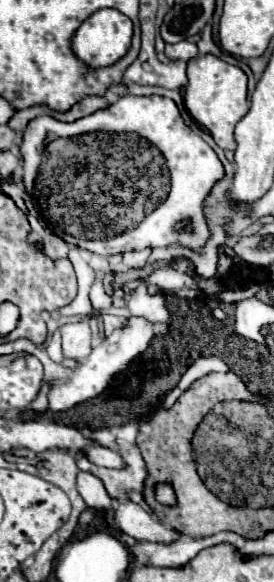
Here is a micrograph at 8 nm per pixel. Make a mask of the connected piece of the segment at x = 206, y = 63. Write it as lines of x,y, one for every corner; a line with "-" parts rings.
196,56
187,64
188,83
184,90
184,104
192,118
204,126
216,142
224,142
224,150
234,150
234,128
248,112
248,76
234,64
226,64
218,56

